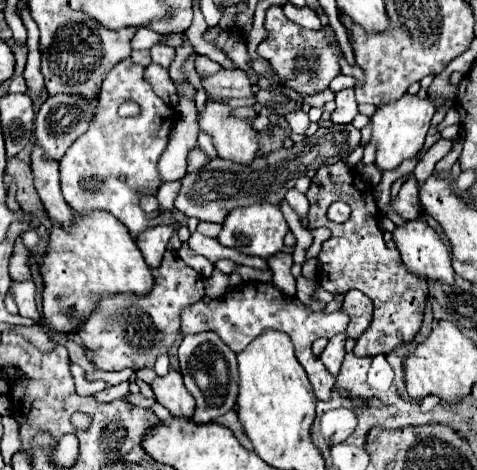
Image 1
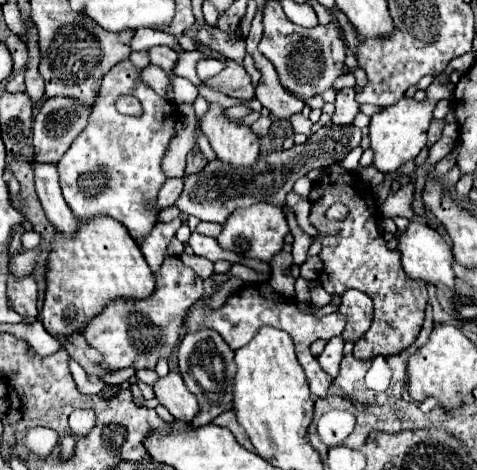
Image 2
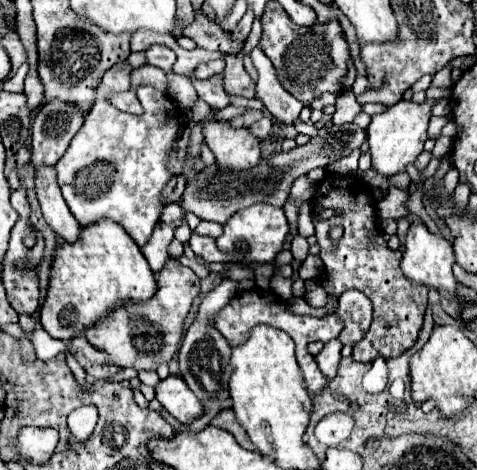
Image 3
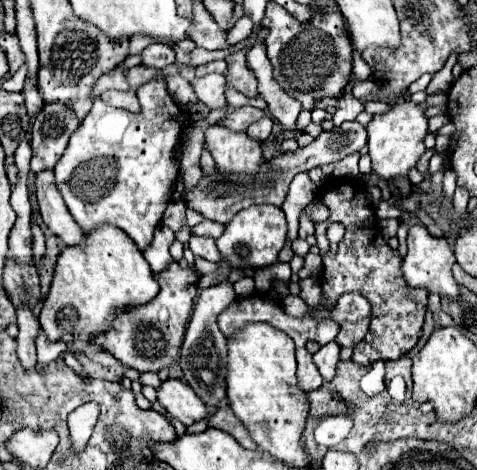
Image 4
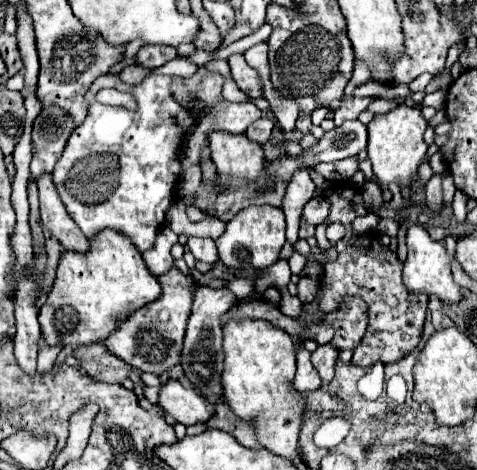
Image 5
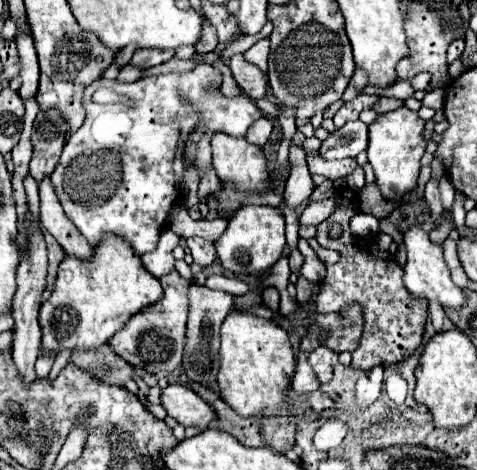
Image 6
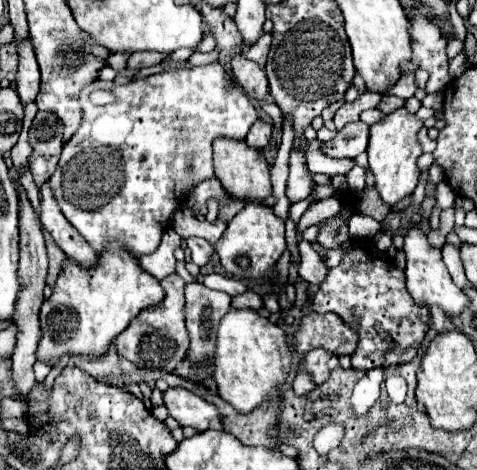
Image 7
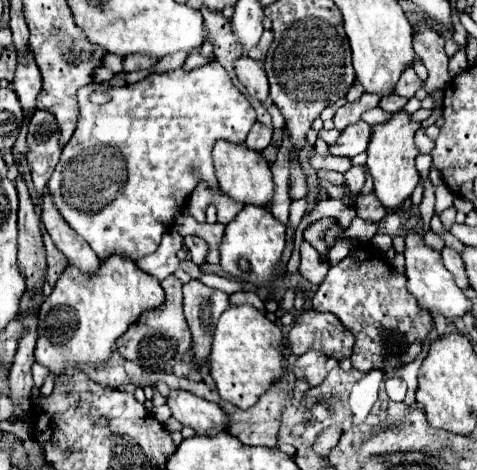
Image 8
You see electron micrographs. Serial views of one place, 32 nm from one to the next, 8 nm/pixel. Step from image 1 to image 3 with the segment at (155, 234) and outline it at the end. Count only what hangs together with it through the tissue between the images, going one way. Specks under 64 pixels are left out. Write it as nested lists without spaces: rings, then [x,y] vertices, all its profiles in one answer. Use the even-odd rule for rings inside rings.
[[[158,224],[150,236],[150,240],[142,246],[142,254],[148,260],[152,272],[158,272],[168,260],[168,246],[174,238],[174,226]]]

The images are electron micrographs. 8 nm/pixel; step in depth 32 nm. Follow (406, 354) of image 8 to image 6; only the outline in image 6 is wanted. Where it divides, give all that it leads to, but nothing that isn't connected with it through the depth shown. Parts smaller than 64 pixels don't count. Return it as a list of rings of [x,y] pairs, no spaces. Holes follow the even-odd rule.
[[[336,188],[334,192],[334,202],[336,208],[334,212],[318,224],[316,240],[320,246],[330,246],[336,252],[340,252],[340,260],[332,266],[326,266],[326,276],[320,284],[320,292],[316,298],[316,308],[320,314],[326,312],[344,312],[350,304],[358,302],[362,304],[362,312],[366,318],[364,326],[364,336],[358,344],[358,348],[352,352],[352,366],[370,370],[376,364],[396,364],[406,360],[408,356],[414,354],[414,350],[422,342],[424,334],[424,322],[426,322],[426,306],[424,300],[414,300],[408,290],[404,288],[402,282],[402,266],[396,262],[394,254],[388,250],[378,248],[376,236],[364,236],[358,238],[350,232],[350,218],[360,214],[360,198],[358,190],[352,188]],[[332,224],[340,224],[344,228],[342,238],[332,240],[328,238],[328,228]]]

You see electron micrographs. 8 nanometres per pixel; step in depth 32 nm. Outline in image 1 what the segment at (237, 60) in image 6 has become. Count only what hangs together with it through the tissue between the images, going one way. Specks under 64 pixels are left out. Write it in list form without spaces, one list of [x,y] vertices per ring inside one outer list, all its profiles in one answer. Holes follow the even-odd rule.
[[[218,70],[212,76],[202,78],[202,88],[222,98],[244,98],[252,96],[252,86],[246,72],[242,70]]]

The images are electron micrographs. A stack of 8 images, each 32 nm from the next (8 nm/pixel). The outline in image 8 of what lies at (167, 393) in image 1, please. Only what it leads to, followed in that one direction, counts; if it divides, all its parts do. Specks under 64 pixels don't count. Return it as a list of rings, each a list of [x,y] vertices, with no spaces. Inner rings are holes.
[[[172,390],[166,396],[166,404],[172,416],[182,424],[194,428],[198,434],[206,434],[212,428],[226,430],[228,416],[214,402],[206,402],[204,398],[194,396],[186,390]]]

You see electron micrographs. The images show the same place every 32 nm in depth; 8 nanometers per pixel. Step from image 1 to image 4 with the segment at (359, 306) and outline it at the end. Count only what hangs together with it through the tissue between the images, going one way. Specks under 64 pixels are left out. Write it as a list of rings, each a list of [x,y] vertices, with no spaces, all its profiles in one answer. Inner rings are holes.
[[[346,292],[340,296],[338,304],[334,306],[332,318],[340,324],[340,332],[336,342],[344,348],[354,348],[360,342],[370,326],[370,302],[360,292]]]

